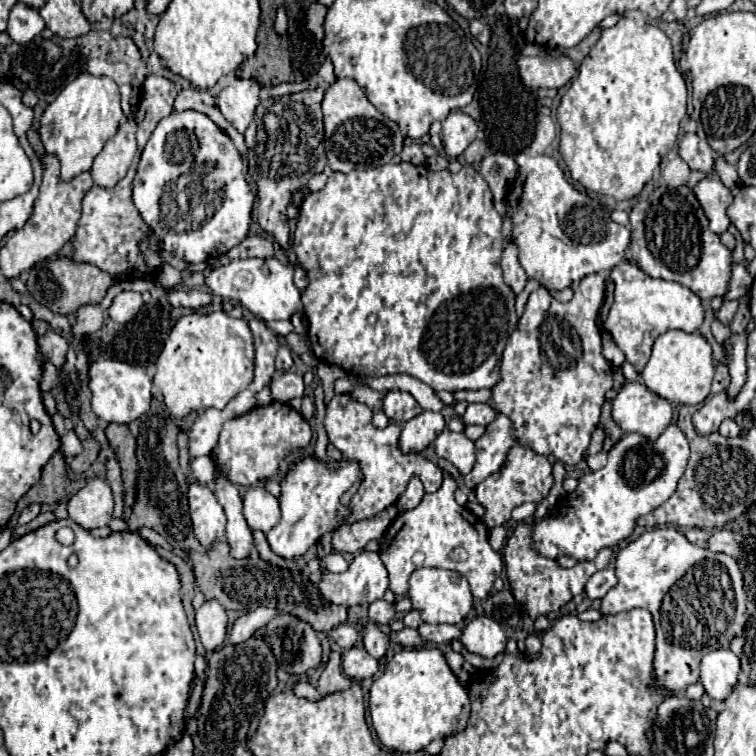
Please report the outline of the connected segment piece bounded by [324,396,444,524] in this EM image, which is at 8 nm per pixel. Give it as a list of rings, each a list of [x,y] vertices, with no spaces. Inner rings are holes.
[[[334,396],[334,400],[326,406],[326,418],[324,428],[328,432],[328,440],[342,452],[342,460],[346,462],[358,462],[362,472],[362,482],[356,494],[352,496],[350,504],[346,506],[350,510],[350,516],[346,518],[346,524],[354,524],[360,520],[372,520],[382,510],[390,508],[406,490],[406,484],[418,476],[424,484],[426,492],[436,492],[442,486],[442,470],[426,460],[422,454],[402,454],[398,450],[398,436],[402,432],[400,424],[390,422],[384,430],[376,428],[372,424],[372,410],[366,404],[352,402],[346,396]]]

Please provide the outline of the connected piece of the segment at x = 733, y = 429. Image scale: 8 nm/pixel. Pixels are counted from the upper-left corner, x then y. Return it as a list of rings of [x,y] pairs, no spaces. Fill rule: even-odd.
[[[724,420],[722,424],[720,424],[720,436],[724,436],[724,438],[736,438],[736,436],[740,436],[740,428],[738,428],[738,424],[734,422],[734,420]]]

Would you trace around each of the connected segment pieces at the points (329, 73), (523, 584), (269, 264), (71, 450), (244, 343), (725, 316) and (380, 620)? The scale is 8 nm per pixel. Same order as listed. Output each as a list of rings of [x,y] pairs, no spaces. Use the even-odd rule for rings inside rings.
[[[326,60],[326,62],[320,66],[320,70],[318,70],[318,76],[320,76],[320,80],[322,80],[326,86],[332,86],[332,84],[336,82],[334,68],[330,60]]]
[[[522,522],[508,538],[506,548],[504,548],[504,564],[506,564],[506,572],[508,572],[508,582],[512,588],[512,594],[516,596],[516,600],[520,600],[520,604],[524,604],[526,614],[534,620],[538,614],[550,614],[560,610],[564,604],[568,604],[574,596],[584,592],[584,584],[588,582],[588,578],[610,566],[612,562],[612,548],[602,548],[596,556],[596,560],[592,562],[578,562],[574,568],[566,570],[560,568],[558,562],[548,560],[544,556],[538,556],[536,552],[532,552],[532,540],[528,536],[528,532],[532,530],[530,522]]]
[[[246,258],[246,260],[232,260],[226,266],[214,268],[206,278],[206,284],[216,296],[240,302],[248,312],[252,312],[256,318],[264,322],[290,320],[292,314],[304,308],[300,300],[300,290],[292,284],[292,276],[294,276],[292,264],[284,266],[276,258],[268,258],[268,260]]]
[[[68,430],[64,436],[62,436],[62,446],[60,450],[66,454],[66,456],[76,456],[80,450],[82,450],[82,444],[80,440],[76,438],[74,430]]]
[[[226,312],[188,314],[182,316],[156,362],[154,386],[162,392],[168,416],[182,420],[192,412],[208,408],[226,408],[254,376],[254,348],[252,334],[244,320],[236,320]]]
[[[732,300],[732,302],[724,302],[722,308],[718,310],[718,318],[720,318],[720,322],[722,322],[722,324],[730,324],[734,312],[736,312],[736,300]]]
[[[376,600],[368,608],[368,616],[370,616],[370,620],[374,620],[380,626],[388,626],[396,616],[396,606],[388,604],[386,600]]]

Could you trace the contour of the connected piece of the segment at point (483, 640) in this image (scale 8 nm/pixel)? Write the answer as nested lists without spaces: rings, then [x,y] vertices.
[[[478,616],[468,622],[464,628],[460,642],[466,646],[468,652],[480,654],[484,658],[494,658],[496,654],[506,650],[506,634],[494,620],[486,616]]]

